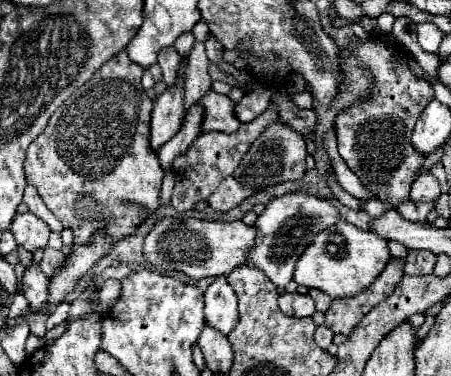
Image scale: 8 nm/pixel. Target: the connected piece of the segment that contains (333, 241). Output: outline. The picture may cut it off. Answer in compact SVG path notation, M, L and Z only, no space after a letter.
M340 220L330 230L320 232L314 244L306 248L296 264L294 280L296 284L318 288L330 298L350 298L364 292L380 276L384 266L390 262L390 256L392 254L388 250L388 240L380 238L374 232L358 230L350 222Z

